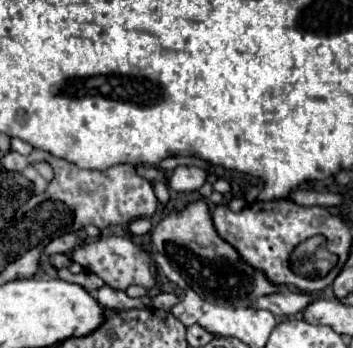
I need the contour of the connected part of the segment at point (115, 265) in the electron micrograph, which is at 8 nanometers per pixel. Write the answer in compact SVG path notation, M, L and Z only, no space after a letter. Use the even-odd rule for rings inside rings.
M114 235L112 237L100 237L94 243L76 247L72 251L72 261L80 263L86 271L96 273L106 285L110 285L114 289L124 291L128 285L142 285L146 289L152 289L152 285L154 285L148 255L144 251L140 251L138 245L128 237L114 237Z

